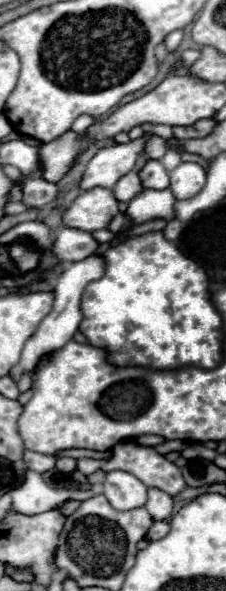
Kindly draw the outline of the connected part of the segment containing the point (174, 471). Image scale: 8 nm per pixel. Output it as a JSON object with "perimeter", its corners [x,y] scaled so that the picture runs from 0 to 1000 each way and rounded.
{"perimeter":[[[531,748],[531,751],[513,751],[496,758],[496,775],[487,778],[354,775],[345,785],[336,785],[336,795],[363,799],[372,805],[389,805],[389,802],[407,802],[407,799],[425,799],[442,792],[469,795],[469,799],[487,799],[487,795],[558,795],[558,799],[593,802],[602,809],[619,809],[655,826],[699,826],[699,829],[717,829],[717,832],[735,832],[752,839],[779,839],[823,822],[823,816],[805,809],[805,799],[796,799],[796,792],[779,785],[743,782],[717,768],[690,765],[690,758],[673,758],[673,755],[619,755],[619,751],[593,751],[593,748]]]}

